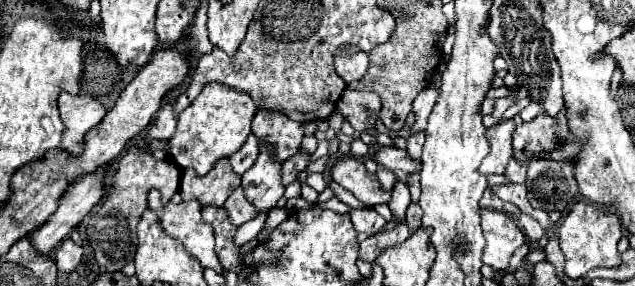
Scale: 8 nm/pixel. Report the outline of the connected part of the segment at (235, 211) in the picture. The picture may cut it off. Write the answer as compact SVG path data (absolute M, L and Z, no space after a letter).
M237 187L231 195L229 195L229 199L225 201L225 205L223 205L223 209L225 209L225 213L229 215L229 221L233 223L233 225L243 225L245 221L249 221L249 219L253 219L253 209L249 207L249 203L247 203L247 199L243 197L245 193L243 193L243 187Z

